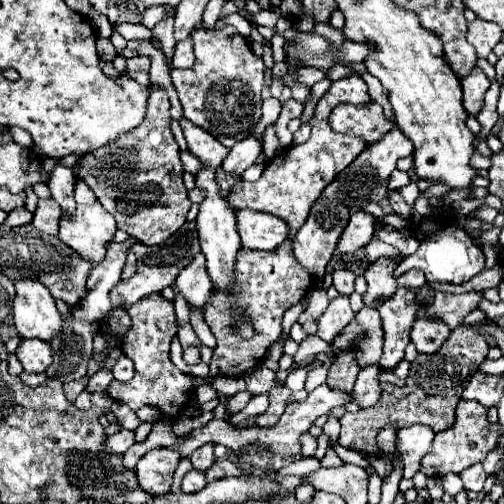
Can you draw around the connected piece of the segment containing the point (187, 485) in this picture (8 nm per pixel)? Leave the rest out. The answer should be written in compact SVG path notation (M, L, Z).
M192 469L192 471L184 477L184 481L182 481L182 491L184 491L184 493L196 493L196 491L204 489L204 485L206 485L204 473L198 471L198 469Z

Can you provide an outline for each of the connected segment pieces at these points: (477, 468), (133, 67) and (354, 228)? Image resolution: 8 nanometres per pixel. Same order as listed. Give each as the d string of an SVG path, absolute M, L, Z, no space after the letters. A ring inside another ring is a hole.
M472 465L468 469L464 469L460 473L462 481L464 481L464 489L466 491L474 491L474 493L480 493L484 489L484 481L486 481L486 473L482 469L482 465Z
M132 57L132 59L126 61L128 71L148 71L148 67L150 67L148 57Z
M358 211L350 217L344 233L342 233L342 239L338 239L338 245L336 249L340 253L354 253L358 251L360 247L366 247L368 241L372 239L372 233L374 233L374 225L376 225L376 219L374 215L370 213L364 213L364 211Z

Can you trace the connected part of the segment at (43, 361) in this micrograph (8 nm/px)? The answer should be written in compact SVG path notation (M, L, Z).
M24 339L16 349L16 357L26 373L44 373L52 363L52 345L40 339Z

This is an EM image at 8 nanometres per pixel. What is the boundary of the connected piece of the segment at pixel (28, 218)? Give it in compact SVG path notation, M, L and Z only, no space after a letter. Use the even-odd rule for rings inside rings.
M14 209L14 211L8 213L5 223L9 227L19 227L32 223L32 217L34 217L34 215L32 215L28 209Z

